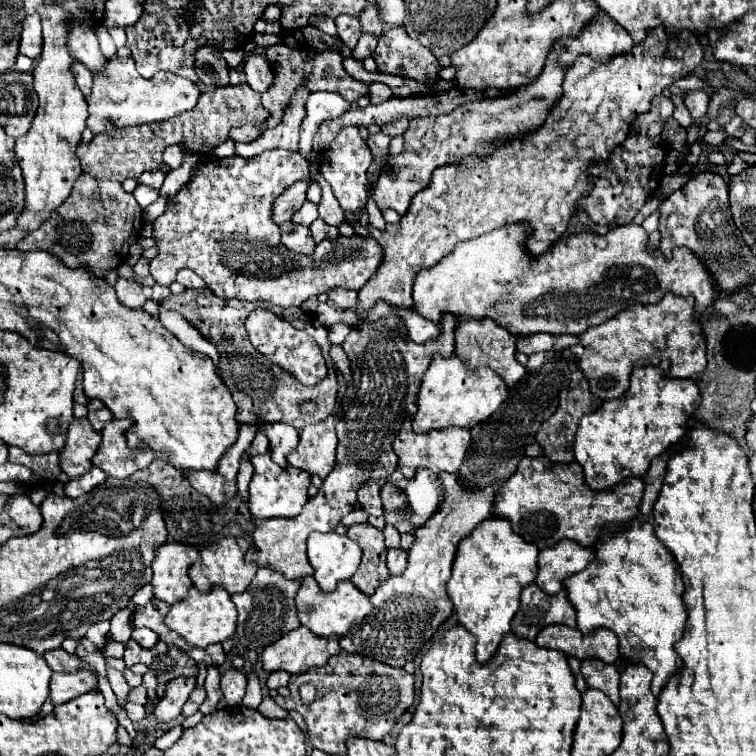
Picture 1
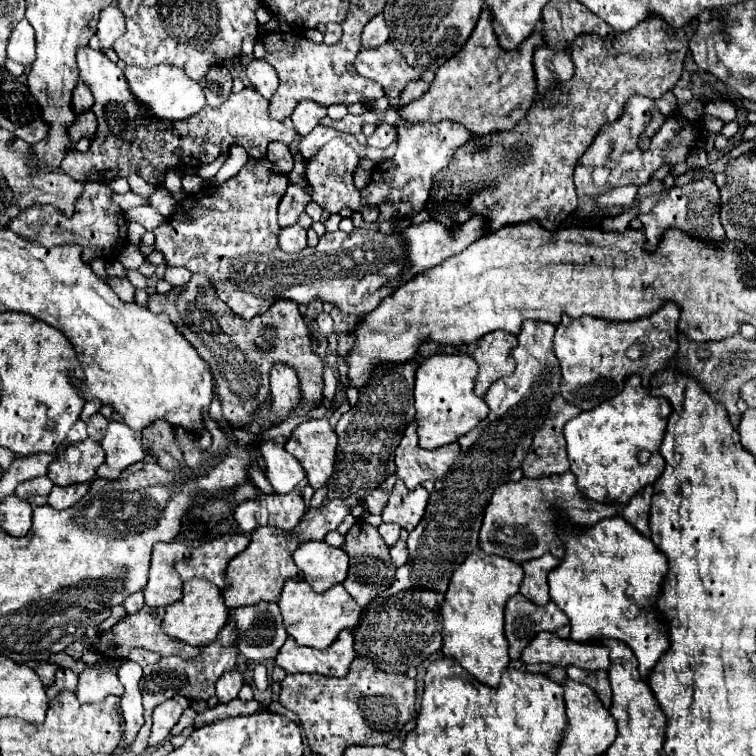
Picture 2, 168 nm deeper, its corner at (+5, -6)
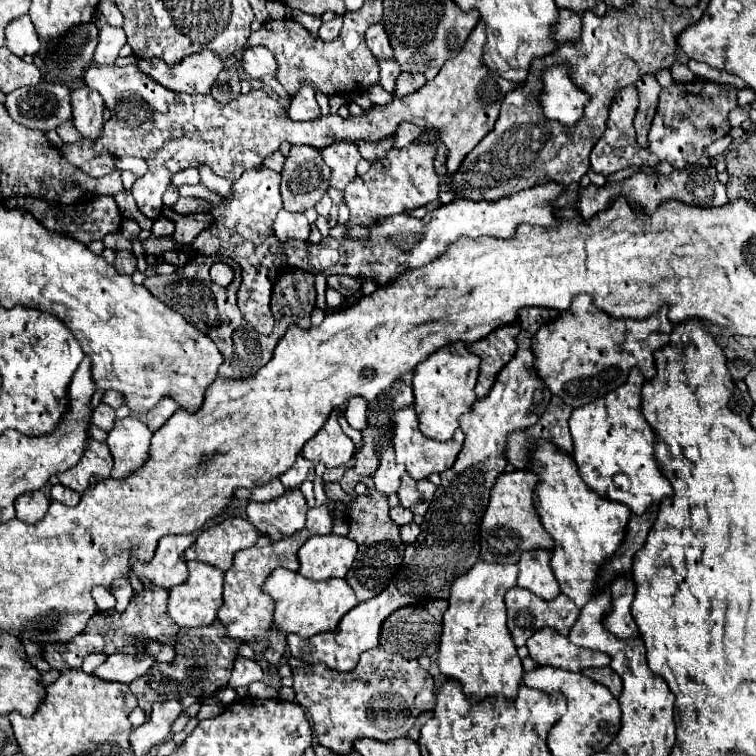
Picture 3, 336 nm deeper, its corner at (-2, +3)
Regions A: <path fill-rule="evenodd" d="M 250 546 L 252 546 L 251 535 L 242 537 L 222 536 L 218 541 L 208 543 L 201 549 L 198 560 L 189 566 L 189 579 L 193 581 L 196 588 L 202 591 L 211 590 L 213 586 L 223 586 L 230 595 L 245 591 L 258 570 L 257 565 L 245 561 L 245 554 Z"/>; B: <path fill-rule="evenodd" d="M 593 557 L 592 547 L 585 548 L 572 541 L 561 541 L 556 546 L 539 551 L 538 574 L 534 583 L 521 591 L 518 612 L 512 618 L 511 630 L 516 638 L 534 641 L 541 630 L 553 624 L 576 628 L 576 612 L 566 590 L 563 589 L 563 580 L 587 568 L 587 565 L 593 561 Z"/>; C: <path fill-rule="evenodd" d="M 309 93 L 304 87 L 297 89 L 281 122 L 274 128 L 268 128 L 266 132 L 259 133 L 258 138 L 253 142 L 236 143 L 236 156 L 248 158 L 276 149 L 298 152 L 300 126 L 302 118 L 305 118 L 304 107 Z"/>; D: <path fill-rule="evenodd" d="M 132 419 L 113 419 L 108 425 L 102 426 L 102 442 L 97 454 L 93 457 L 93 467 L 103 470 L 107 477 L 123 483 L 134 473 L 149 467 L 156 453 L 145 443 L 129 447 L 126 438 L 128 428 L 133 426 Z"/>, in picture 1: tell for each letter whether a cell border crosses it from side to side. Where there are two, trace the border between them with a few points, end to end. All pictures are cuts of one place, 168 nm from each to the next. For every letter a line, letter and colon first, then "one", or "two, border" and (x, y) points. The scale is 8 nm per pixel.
A: one
B: two, border (533, 583), (549, 595), (562, 589)
C: one
D: one

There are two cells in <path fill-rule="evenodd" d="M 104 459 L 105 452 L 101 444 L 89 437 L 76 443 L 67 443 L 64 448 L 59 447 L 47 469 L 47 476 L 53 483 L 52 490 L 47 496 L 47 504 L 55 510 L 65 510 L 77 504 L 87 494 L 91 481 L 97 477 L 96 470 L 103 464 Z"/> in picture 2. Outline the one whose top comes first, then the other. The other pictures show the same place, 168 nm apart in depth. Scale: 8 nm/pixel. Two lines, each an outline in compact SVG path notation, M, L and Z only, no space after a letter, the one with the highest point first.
M85 437L85 440L59 447L53 462L48 465L47 476L57 487L88 483L97 477L96 470L104 459L101 444Z
M90 483L71 484L67 487L53 485L51 492L47 496L47 504L50 504L55 510L65 510L69 506L77 504L87 494Z

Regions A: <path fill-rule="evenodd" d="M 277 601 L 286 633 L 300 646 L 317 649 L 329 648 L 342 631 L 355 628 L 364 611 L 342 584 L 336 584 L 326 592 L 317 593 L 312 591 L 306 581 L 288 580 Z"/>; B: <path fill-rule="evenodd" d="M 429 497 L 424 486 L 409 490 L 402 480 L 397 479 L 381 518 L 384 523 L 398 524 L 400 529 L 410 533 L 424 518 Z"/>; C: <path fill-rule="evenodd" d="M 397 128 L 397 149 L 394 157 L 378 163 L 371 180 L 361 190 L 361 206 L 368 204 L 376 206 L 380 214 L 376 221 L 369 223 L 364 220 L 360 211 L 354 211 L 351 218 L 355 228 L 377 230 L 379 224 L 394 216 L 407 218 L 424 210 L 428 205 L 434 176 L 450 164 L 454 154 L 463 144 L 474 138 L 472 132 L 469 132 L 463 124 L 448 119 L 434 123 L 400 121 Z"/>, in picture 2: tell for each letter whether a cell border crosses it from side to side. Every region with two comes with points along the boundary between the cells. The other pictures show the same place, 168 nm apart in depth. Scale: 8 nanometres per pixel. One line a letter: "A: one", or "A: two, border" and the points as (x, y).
A: one
B: one
C: one

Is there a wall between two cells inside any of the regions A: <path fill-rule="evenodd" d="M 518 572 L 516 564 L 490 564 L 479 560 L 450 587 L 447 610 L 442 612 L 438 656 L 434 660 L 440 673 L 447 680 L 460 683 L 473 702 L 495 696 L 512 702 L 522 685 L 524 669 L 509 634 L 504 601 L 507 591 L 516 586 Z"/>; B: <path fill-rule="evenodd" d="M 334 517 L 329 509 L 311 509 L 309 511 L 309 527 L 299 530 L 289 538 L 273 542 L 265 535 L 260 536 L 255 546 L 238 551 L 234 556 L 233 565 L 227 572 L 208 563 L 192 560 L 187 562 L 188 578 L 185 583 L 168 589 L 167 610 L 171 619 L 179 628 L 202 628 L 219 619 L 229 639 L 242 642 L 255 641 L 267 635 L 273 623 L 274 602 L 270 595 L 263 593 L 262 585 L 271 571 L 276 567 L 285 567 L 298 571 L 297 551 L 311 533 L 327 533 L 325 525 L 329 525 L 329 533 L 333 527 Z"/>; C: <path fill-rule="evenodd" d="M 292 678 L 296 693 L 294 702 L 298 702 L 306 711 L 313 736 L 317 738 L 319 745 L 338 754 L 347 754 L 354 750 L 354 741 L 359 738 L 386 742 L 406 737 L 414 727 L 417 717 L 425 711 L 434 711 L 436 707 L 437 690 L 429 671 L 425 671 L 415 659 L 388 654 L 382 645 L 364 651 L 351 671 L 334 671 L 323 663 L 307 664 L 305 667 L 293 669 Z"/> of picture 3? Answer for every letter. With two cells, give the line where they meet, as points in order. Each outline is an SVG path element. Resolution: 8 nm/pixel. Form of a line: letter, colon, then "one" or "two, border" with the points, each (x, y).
A: one
B: two, border (224, 572), (222, 602), (216, 615), (217, 618)
C: one

